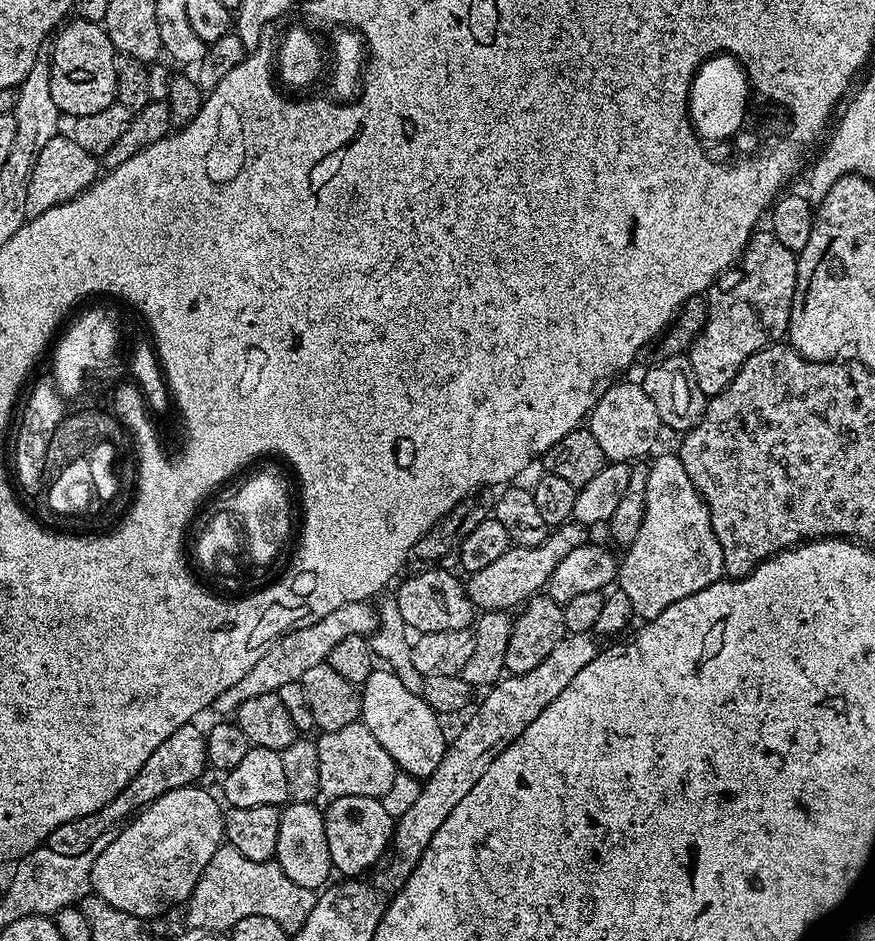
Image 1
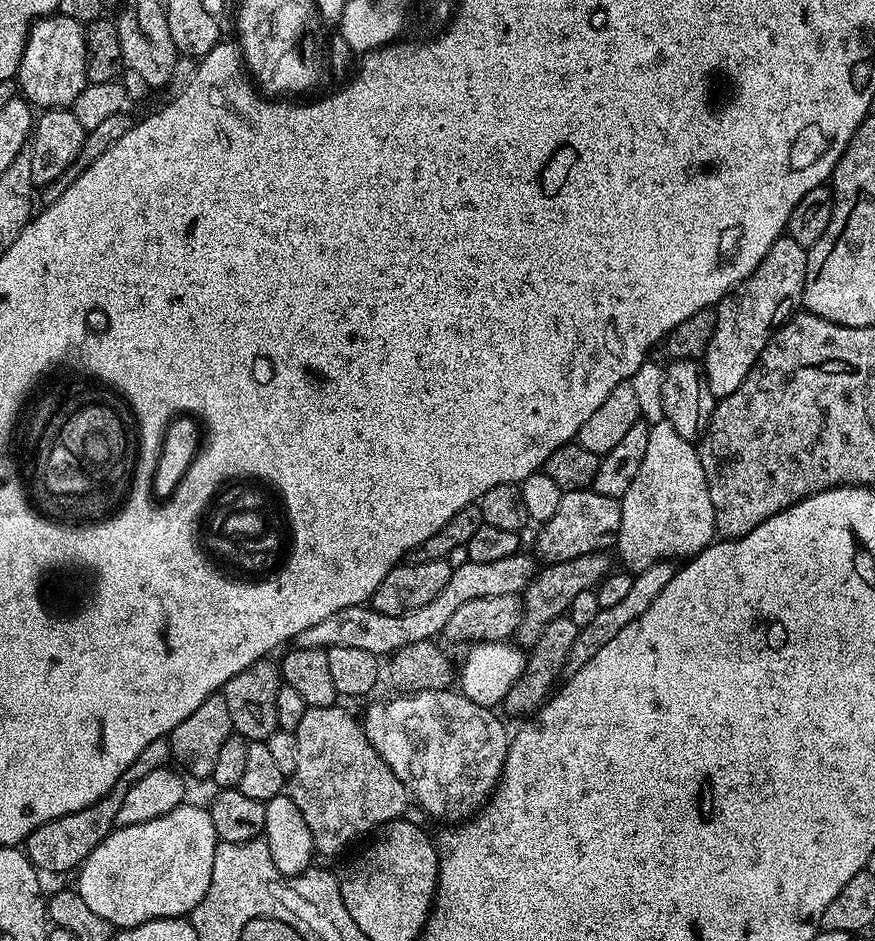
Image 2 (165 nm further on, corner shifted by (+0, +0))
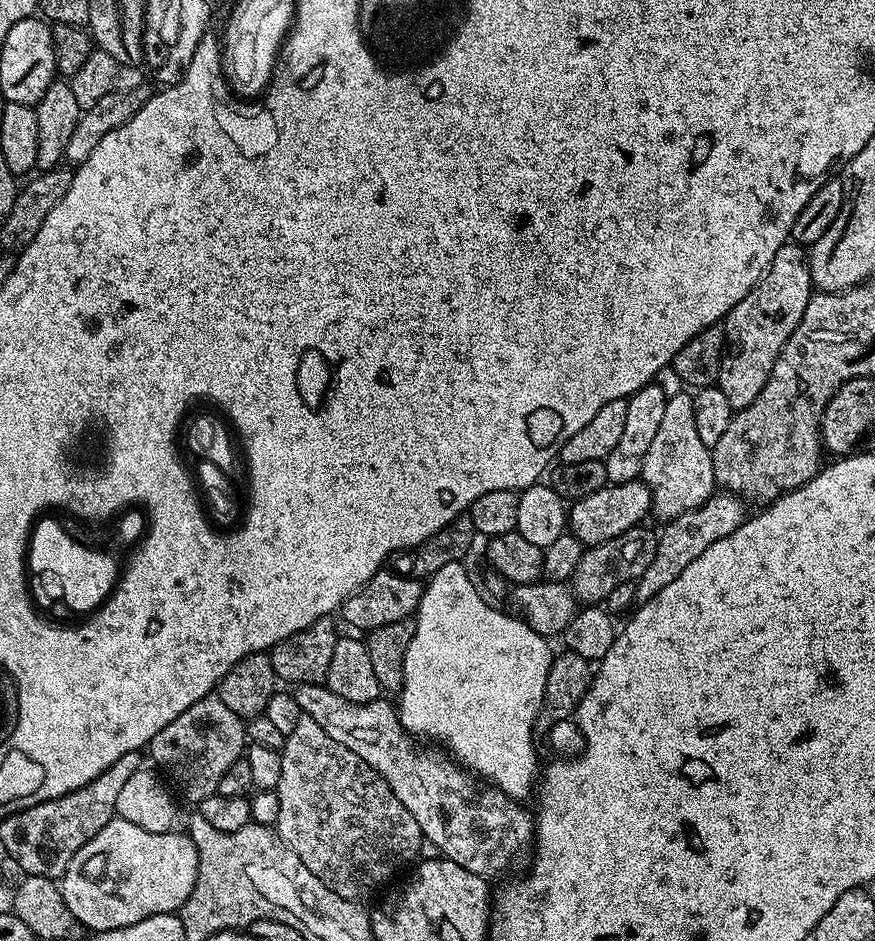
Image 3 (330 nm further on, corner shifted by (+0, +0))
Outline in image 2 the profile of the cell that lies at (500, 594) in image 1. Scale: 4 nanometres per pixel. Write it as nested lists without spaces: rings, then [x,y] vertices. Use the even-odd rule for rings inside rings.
[[[591,488],[574,490],[561,495],[558,514],[550,518],[540,531],[539,555],[548,562],[566,562],[570,558],[582,558],[591,552],[603,552],[616,543],[622,526],[622,510],[619,500],[606,498],[606,494],[593,492]]]

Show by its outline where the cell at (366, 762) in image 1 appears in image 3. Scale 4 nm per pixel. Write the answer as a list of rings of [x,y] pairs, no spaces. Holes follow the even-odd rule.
[[[301,714],[298,718],[298,726],[296,729],[294,729],[289,736],[284,737],[284,747],[279,749],[279,753],[280,761],[282,762],[282,778],[278,778],[278,786],[274,790],[278,798],[278,818],[276,819],[274,827],[282,840],[290,846],[290,850],[294,851],[294,854],[301,859],[302,864],[306,866],[328,890],[332,890],[334,894],[337,894],[340,898],[354,901],[363,900],[362,898],[382,887],[398,869],[410,861],[410,863],[413,863],[417,859],[416,853],[419,852],[421,846],[424,846],[424,839],[421,834],[421,827],[415,822],[413,815],[410,814],[402,802],[394,796],[394,791],[374,769],[368,766],[362,758],[358,758],[357,754],[354,754],[353,751],[348,750],[339,742],[334,742],[334,739],[330,738],[330,736],[318,726],[318,723],[314,722],[314,719]]]

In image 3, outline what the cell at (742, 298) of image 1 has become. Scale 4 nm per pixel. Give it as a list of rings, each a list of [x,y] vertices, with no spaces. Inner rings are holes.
[[[789,242],[780,247],[778,254],[774,254],[764,277],[748,291],[746,298],[728,311],[722,321],[724,357],[716,384],[722,394],[726,394],[733,410],[750,406],[750,402],[758,398],[790,334],[794,334],[798,322],[802,322],[802,314],[806,314],[806,306],[813,295],[814,285],[805,249]]]

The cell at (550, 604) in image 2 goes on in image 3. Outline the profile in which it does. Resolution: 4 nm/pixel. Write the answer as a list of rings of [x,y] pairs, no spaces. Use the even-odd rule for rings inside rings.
[[[648,526],[631,528],[626,530],[626,534],[622,534],[618,538],[610,538],[610,542],[602,542],[585,547],[582,554],[582,562],[578,562],[578,570],[574,570],[570,581],[570,587],[577,601],[581,605],[603,605],[610,598],[610,594],[617,586],[622,586],[622,582],[635,582],[640,579],[642,574],[646,574],[646,566],[650,566],[650,562],[654,562],[654,554],[656,553],[656,537],[655,531],[651,532]]]

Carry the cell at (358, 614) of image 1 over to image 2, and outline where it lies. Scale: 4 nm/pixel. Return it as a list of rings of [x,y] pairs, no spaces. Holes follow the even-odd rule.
[[[521,550],[510,558],[501,558],[499,562],[474,562],[465,559],[464,564],[457,563],[453,567],[450,582],[442,586],[442,594],[438,594],[438,598],[431,602],[426,602],[426,606],[418,606],[418,610],[410,610],[406,614],[382,614],[364,604],[346,606],[346,610],[338,610],[335,614],[322,618],[322,622],[310,626],[310,630],[302,630],[302,634],[294,637],[295,647],[327,650],[334,646],[354,646],[357,650],[370,650],[370,654],[388,658],[392,653],[402,650],[402,646],[410,646],[410,642],[436,640],[443,633],[446,622],[450,622],[450,617],[465,602],[471,602],[473,598],[490,598],[497,594],[514,596],[523,593],[538,571],[537,557],[533,556],[527,550]]]

